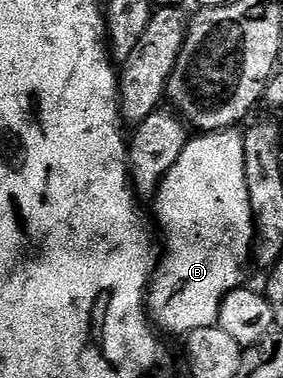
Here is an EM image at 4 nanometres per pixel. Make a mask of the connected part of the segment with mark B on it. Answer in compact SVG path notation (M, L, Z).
M224 128L221 132L205 132L188 139L187 145L181 150L181 158L177 158L175 165L169 170L169 174L159 185L157 199L154 201L155 212L159 215L159 224L163 227L163 236L167 239L167 257L158 261L155 275L151 278L151 285L147 288L147 311L149 319L156 329L167 332L180 332L186 334L201 328L214 328L218 325L221 314L221 302L230 294L234 288L240 287L239 275L243 272L243 267L253 256L253 245L255 242L255 219L251 213L251 203L249 202L249 190L245 182L245 150L243 149L243 132L235 128Z

